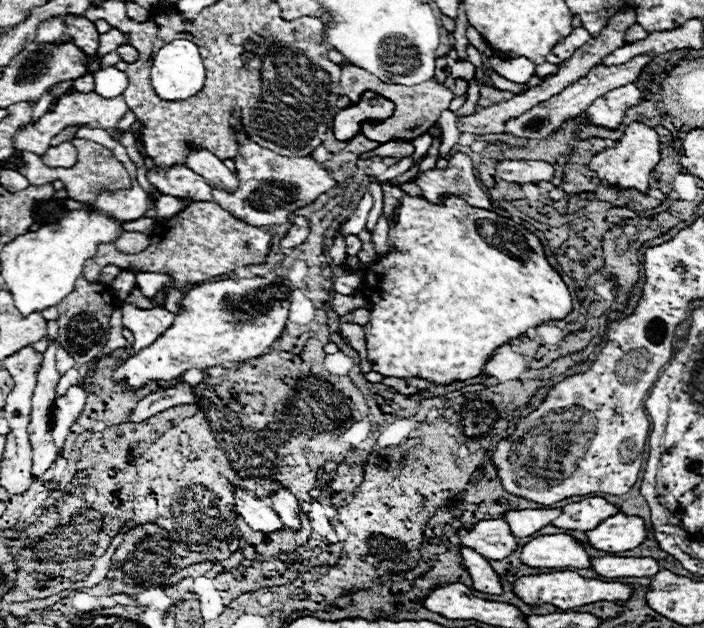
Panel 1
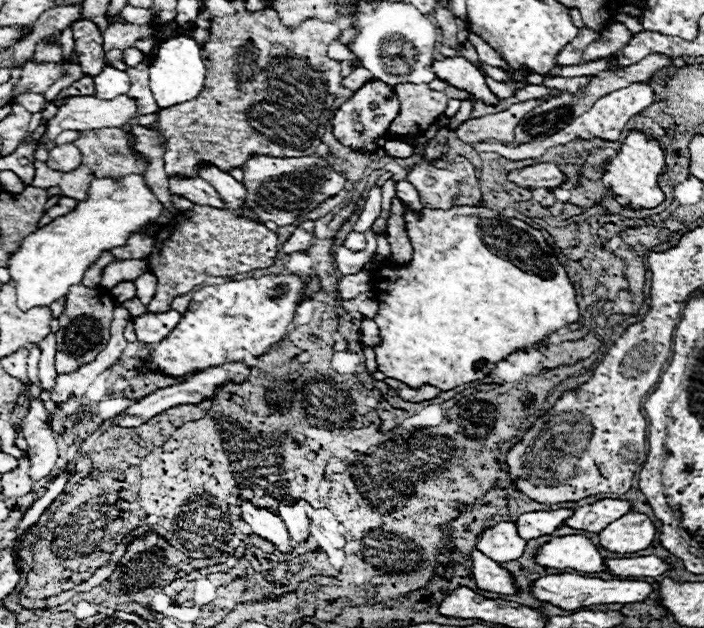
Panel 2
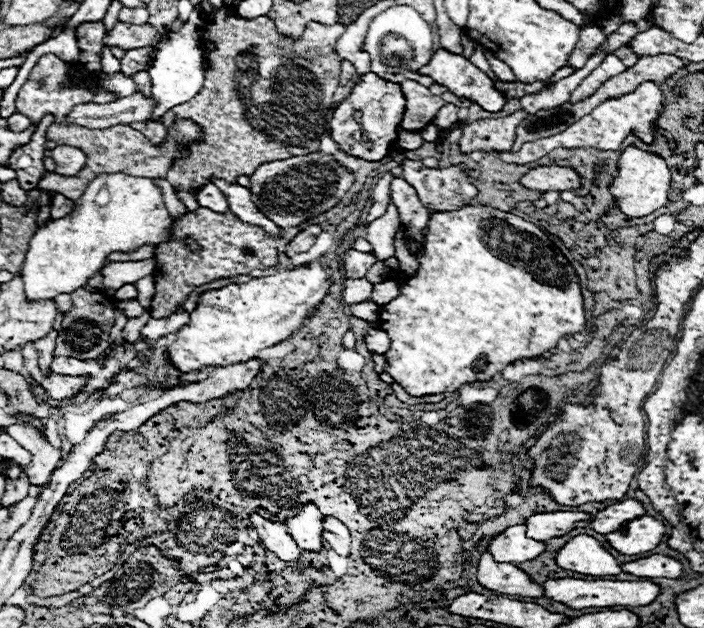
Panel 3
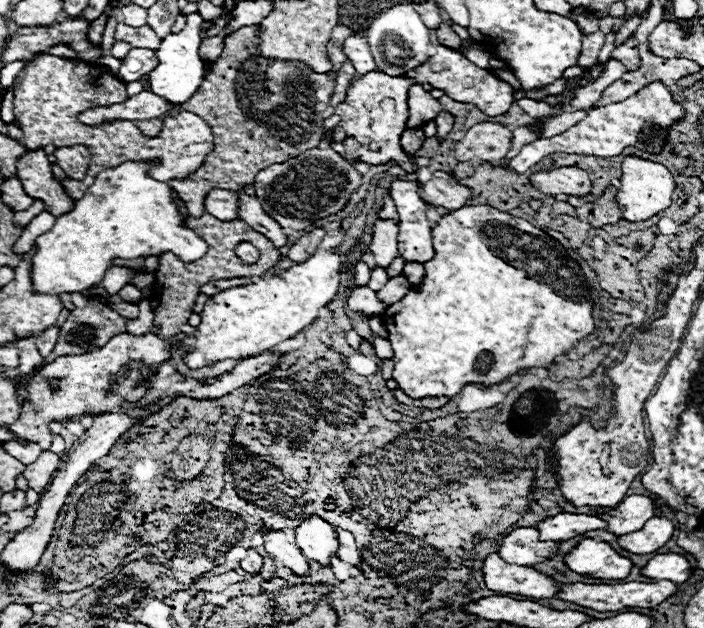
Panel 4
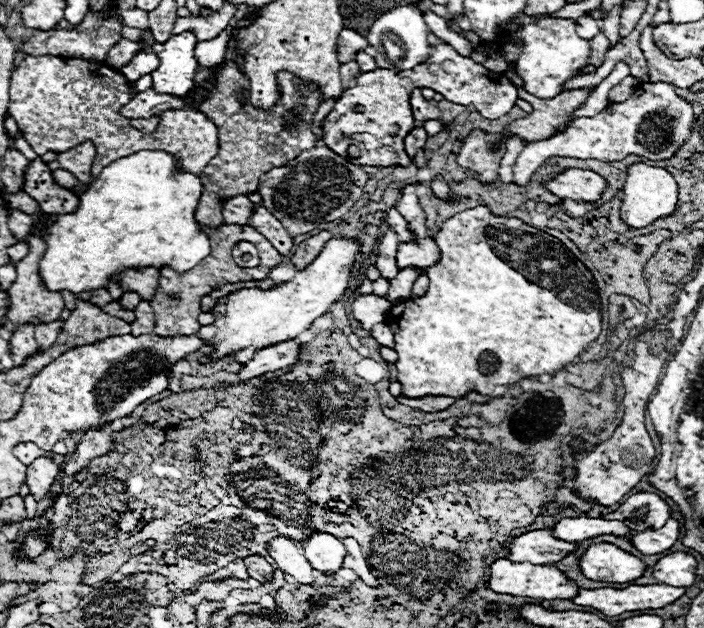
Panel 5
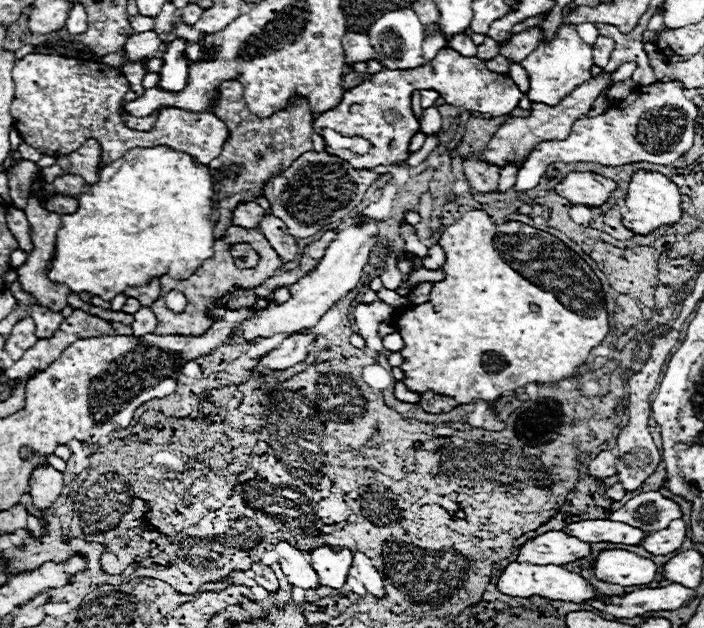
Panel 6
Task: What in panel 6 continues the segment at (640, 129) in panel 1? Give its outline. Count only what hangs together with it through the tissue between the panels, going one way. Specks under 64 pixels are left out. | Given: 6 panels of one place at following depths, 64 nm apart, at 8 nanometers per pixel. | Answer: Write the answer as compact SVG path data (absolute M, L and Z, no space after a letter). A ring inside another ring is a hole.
M636 172L630 186L628 186L628 196L626 196L626 208L628 212L622 216L622 222L628 230L640 236L648 236L658 228L664 226L674 226L680 216L682 216L682 200L676 184L672 184L664 174L660 172Z

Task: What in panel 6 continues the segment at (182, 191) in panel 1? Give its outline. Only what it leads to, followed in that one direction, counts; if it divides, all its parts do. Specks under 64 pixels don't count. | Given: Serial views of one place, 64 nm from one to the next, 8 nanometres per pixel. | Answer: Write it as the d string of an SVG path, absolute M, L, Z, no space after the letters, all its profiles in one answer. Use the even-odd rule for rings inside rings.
M256 202L250 204L242 204L236 208L234 212L234 226L242 226L242 228L258 228L260 220L264 218L266 210L260 208Z

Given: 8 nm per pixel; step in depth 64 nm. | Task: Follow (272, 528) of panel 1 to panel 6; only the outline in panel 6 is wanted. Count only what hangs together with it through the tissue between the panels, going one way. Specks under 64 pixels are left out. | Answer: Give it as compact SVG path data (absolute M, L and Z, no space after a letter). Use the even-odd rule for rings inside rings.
M278 542L274 552L280 556L280 566L282 566L282 570L292 586L304 588L304 590L320 588L318 574L310 566L306 552L290 546L288 542Z

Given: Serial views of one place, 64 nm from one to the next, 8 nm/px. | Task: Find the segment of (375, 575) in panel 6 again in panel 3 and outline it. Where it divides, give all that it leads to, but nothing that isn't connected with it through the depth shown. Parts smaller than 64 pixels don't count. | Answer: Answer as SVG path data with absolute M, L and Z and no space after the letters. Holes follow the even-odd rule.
M323 516L324 532L322 538L327 540L332 550L340 556L350 556L350 530L338 519L332 516Z

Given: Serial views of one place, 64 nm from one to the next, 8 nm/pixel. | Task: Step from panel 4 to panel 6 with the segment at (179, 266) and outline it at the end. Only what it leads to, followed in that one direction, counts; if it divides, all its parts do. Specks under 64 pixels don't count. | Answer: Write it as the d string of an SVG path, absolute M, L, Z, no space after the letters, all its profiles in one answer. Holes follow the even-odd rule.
M232 226L228 228L226 232L226 238L224 240L216 240L214 242L214 256L210 260L204 260L202 266L198 268L198 272L194 272L194 276L190 276L188 280L170 280L168 276L162 276L160 280L160 296L158 300L150 306L156 320L158 320L158 326L156 326L156 334L182 334L182 336L202 336L204 332L208 332L208 328L216 322L210 314L216 310L216 300L226 296L228 292L232 292L234 288L240 288L240 290L250 290L250 288L256 288L260 286L266 278L274 276L274 272L282 266L280 262L280 256L274 252L274 248L270 246L270 242L264 238L264 234L260 230L246 230L246 228L240 228L240 226ZM230 242L248 242L250 246L254 246L254 250L258 252L260 256L260 262L256 268L248 268L248 270L238 270L234 264L232 264L232 256L230 256ZM170 290L180 290L186 300L188 300L188 306L182 314L174 314L166 308L164 304L164 296L170 292Z

